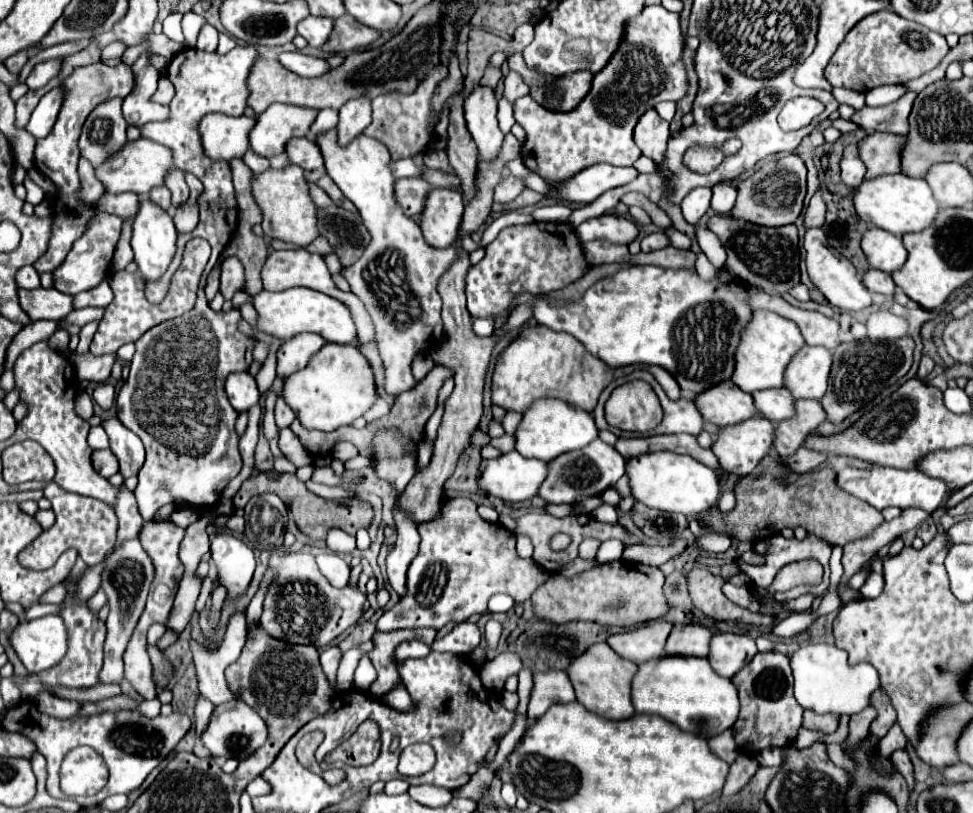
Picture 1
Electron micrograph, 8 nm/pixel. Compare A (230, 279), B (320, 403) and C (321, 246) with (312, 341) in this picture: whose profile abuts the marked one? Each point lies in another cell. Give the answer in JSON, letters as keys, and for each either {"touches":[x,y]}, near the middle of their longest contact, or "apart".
{"A":"apart","B":{"touches":[307,362]},"C":"apart"}

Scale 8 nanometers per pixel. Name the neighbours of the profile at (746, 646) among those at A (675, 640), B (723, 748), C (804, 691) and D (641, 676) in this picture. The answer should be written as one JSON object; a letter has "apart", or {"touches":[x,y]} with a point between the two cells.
{"A":{"touches":[709,644]},"B":"apart","C":"apart","D":{"touches":[714,670]}}

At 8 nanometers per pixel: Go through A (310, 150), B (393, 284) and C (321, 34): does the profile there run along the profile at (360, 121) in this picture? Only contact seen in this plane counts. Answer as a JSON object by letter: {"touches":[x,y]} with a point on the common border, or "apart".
{"A":"apart","B":{"touches":[347,142]},"C":"apart"}

